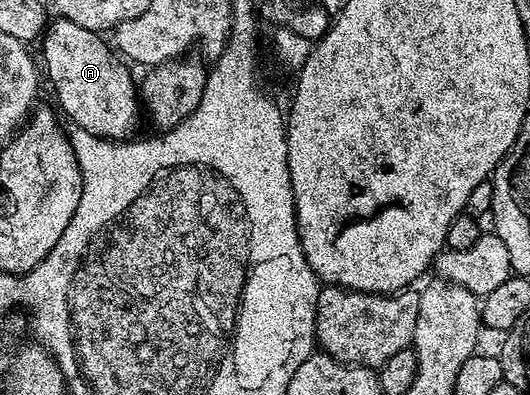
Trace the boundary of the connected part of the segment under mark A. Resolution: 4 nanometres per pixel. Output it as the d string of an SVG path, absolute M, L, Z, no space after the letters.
M57 17L55 20L49 21L43 35L42 35L42 43L44 42L44 62L42 58L42 66L46 71L46 82L52 85L52 90L56 93L56 102L55 105L58 107L59 113L61 115L68 114L69 123L72 126L77 126L78 128L82 128L86 132L90 132L94 136L98 136L99 138L111 138L113 140L124 140L129 137L128 134L132 129L136 126L136 121L139 120L140 114L142 118L142 103L138 97L138 82L137 79L132 79L132 74L128 69L130 69L129 63L125 61L123 57L111 45L108 46L103 42L101 35L97 33L97 31L91 30L90 28L82 28L78 24L74 24L68 18Z

